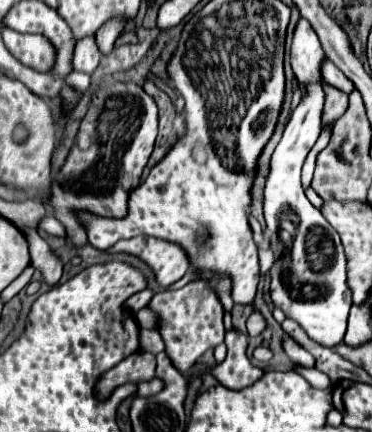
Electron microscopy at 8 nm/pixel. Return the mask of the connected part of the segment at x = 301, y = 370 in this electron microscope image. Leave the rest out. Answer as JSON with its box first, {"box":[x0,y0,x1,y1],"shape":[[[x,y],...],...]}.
{"box":[293,365,331,389],"shape":[[[295,365],[295,367],[293,367],[293,371],[295,371],[295,373],[299,373],[301,377],[305,377],[305,379],[307,379],[313,387],[317,387],[317,389],[327,389],[327,387],[331,385],[329,377],[327,377],[325,373],[321,373],[319,369],[307,369],[307,367]]]}

